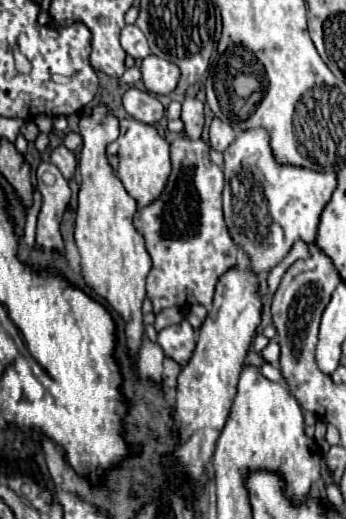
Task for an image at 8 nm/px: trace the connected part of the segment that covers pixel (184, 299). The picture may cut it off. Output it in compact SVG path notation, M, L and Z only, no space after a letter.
M178 136L170 144L170 158L172 158L172 174L162 190L162 194L148 206L140 208L136 214L136 228L146 240L146 250L152 258L152 270L148 274L146 292L154 304L154 314L164 308L172 306L190 306L202 304L210 310L214 286L228 268L236 266L238 246L230 238L226 230L226 222L222 216L222 188L224 188L224 174L218 166L210 162L210 146L200 140L190 140L186 136Z

